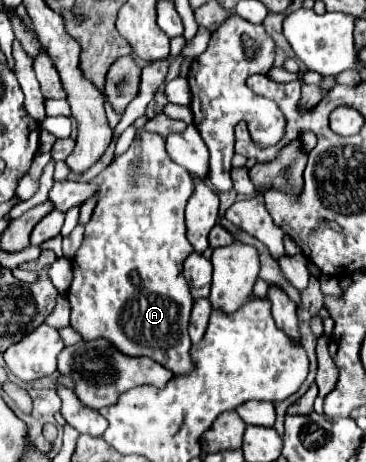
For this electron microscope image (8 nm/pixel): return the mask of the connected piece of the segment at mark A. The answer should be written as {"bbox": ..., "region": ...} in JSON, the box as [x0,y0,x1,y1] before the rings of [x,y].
{"bbox":[49,133,194,373],"region":[[[142,133],[142,141],[134,141],[124,155],[114,159],[92,181],[54,181],[49,200],[54,203],[54,209],[66,213],[68,209],[83,204],[92,193],[98,193],[98,203],[90,223],[86,225],[84,241],[74,259],[70,259],[74,263],[74,279],[66,293],[72,307],[70,325],[84,341],[106,337],[126,355],[146,355],[162,363],[172,373],[192,371],[188,353],[192,345],[188,337],[192,295],[186,287],[186,279],[182,277],[182,263],[190,253],[194,253],[184,227],[184,207],[194,193],[190,173],[166,155],[160,135]]]}

